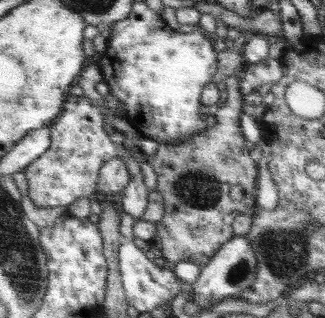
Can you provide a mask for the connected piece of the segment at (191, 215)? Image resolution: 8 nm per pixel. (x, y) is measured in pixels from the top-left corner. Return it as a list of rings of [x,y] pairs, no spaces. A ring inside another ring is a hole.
[[[247,64],[239,66],[232,76],[223,80],[224,100],[214,108],[217,123],[209,128],[209,132],[191,136],[188,141],[185,139],[181,144],[160,144],[156,155],[148,157],[148,164],[157,174],[155,191],[165,199],[164,214],[156,222],[155,235],[149,242],[162,251],[167,264],[176,265],[181,260],[186,260],[194,262],[200,269],[209,264],[214,253],[234,236],[234,218],[256,204],[256,162],[250,158],[250,152],[244,146],[244,136],[240,132],[242,104],[226,103],[226,100],[242,100],[242,94],[238,92],[241,86],[238,84],[241,84],[240,78],[246,69]],[[206,184],[210,190],[220,192],[204,190]],[[232,186],[240,186],[244,190],[240,202],[232,200],[230,192],[222,192],[230,190]]]

